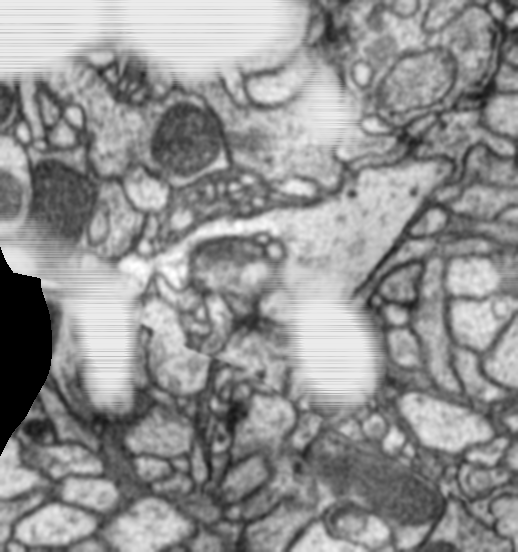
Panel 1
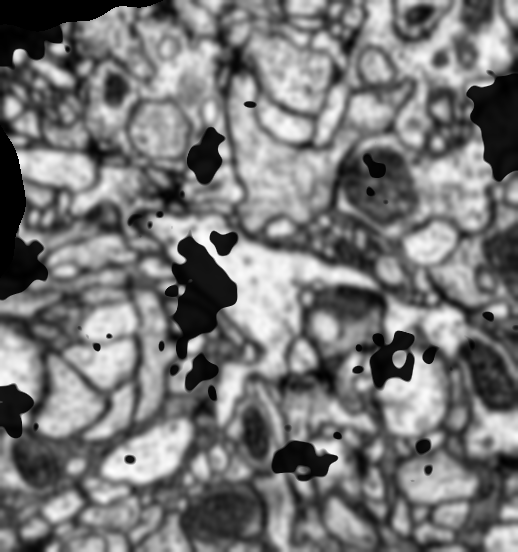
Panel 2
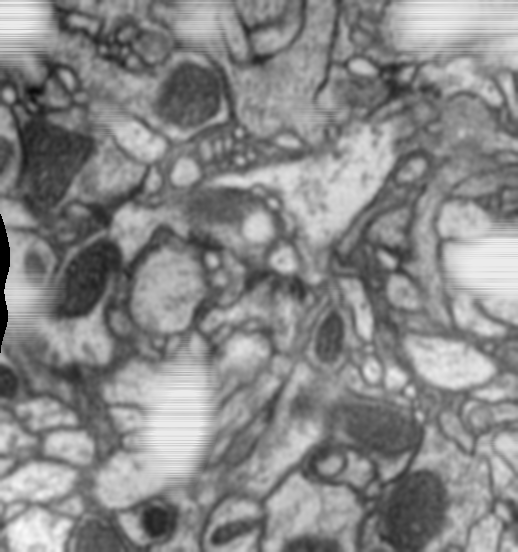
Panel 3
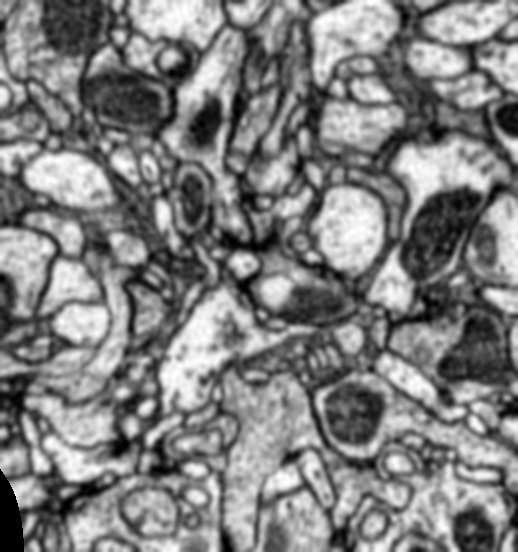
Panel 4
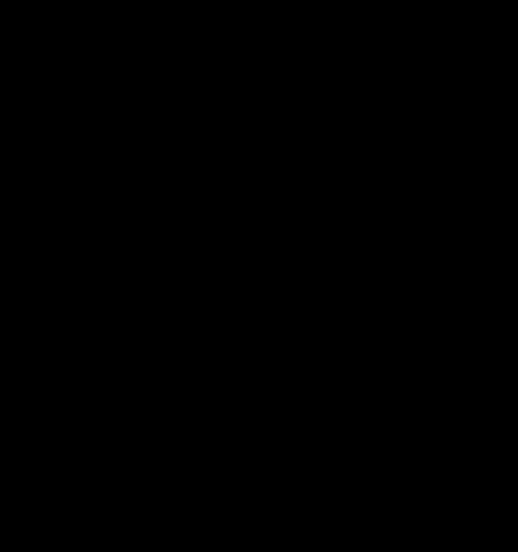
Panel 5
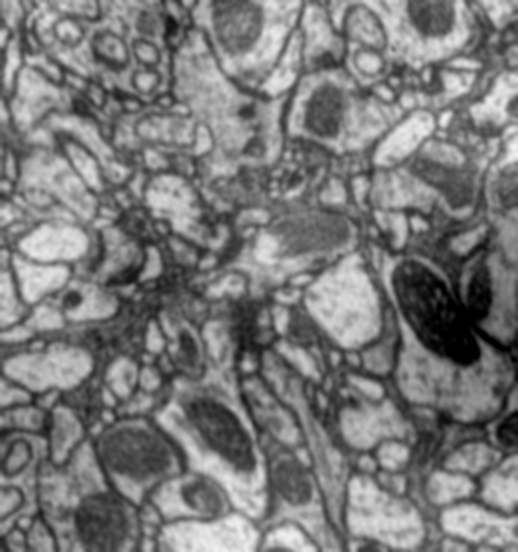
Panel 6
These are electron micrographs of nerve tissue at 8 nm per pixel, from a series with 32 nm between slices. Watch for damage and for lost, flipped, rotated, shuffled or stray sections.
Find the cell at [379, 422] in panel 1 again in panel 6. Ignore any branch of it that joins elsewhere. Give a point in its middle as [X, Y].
[149, 378]

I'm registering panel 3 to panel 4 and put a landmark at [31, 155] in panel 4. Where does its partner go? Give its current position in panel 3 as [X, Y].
[487, 388]

